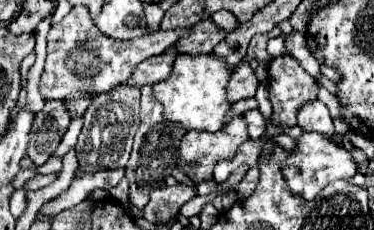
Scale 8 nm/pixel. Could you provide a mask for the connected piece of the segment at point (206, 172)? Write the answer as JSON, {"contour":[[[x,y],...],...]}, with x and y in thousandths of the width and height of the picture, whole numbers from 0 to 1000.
{"contour":[[[628,509],[602,561],[580,578],[505,570],[489,587],[484,613],[484,691],[500,709],[521,700],[527,717],[495,717],[489,743],[521,796],[559,778],[570,761],[575,709],[623,683],[650,613],[660,613],[660,535],[650,526],[650,509]]]}

